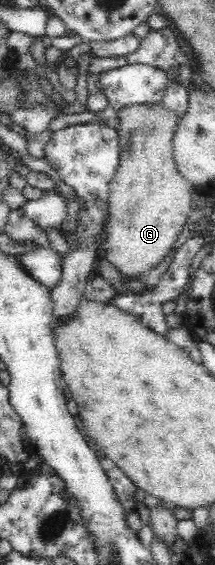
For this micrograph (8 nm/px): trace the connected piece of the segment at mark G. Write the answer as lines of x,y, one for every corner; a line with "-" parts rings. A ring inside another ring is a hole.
163,103
160,105
131,105
118,111
121,163
110,184
109,221
105,229
107,260
126,279
135,281
143,273
153,271
159,263
171,253
175,241
181,237
181,231
191,213
193,185
187,182
179,171
173,156
173,137
177,129
177,120
169,114

